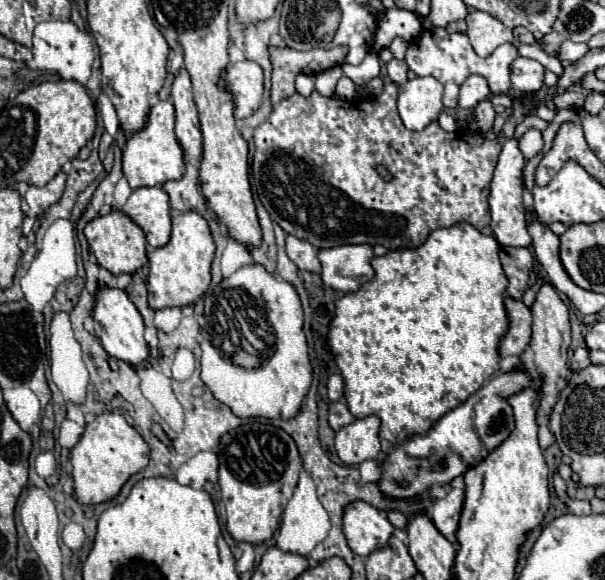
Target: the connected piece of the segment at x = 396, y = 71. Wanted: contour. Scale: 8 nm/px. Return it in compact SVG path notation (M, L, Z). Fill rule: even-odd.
M392 59L392 61L386 65L386 69L388 69L388 75L390 75L390 79L392 79L396 85L400 85L400 83L406 83L406 73L408 73L406 61Z

